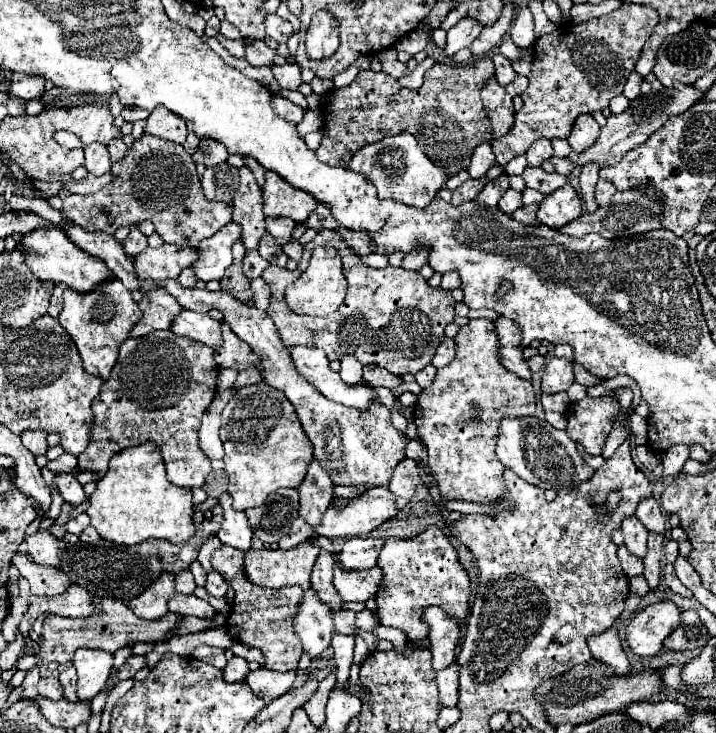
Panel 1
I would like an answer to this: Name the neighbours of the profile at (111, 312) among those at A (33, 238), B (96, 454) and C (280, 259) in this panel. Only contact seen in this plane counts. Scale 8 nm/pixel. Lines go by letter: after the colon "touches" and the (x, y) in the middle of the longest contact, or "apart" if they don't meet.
A: touches (91, 290)
B: touches (116, 359)
C: apart

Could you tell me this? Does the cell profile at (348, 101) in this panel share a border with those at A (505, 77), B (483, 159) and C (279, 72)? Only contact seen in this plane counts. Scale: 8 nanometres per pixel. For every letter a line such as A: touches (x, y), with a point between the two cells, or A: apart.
A: touches (493, 64)
B: touches (474, 151)
C: apart

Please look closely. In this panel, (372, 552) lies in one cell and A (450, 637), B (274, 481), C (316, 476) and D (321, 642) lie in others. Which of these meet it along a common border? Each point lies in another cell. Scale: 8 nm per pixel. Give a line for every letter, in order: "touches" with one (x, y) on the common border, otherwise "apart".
A: apart
B: apart
C: apart
D: apart

